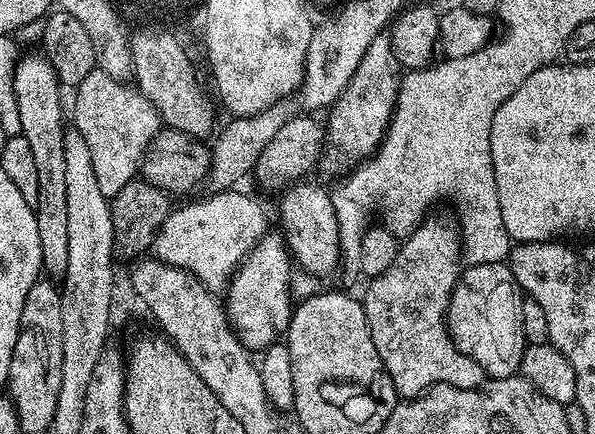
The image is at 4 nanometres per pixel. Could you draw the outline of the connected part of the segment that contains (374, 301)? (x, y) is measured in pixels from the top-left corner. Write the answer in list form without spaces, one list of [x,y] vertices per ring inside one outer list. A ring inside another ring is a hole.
[[[427,215],[399,243],[392,266],[367,283],[370,285],[364,295],[376,354],[380,354],[392,386],[402,398],[420,396],[433,384],[479,389],[487,379],[480,362],[461,352],[446,329],[446,307],[458,281],[464,253],[457,223],[451,217],[449,220],[446,216],[434,215]]]

